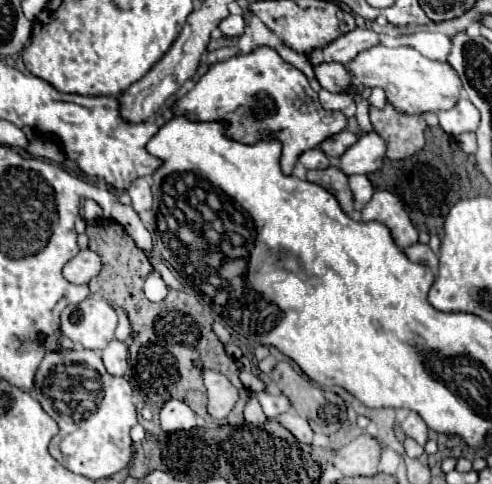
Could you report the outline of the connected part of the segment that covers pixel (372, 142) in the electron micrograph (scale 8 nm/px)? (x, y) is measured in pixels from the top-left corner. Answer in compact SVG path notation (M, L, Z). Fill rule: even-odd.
M362 133L358 141L340 157L340 169L346 175L354 173L374 173L382 167L382 159L386 155L386 141L376 133Z

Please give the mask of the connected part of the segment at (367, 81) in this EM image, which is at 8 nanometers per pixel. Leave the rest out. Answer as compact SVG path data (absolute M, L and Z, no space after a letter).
M376 45L376 49L366 49L354 61L346 65L352 73L360 73L360 83L364 87L382 87L388 103L402 115L422 115L428 111L452 109L462 91L462 83L458 73L450 67L450 63L434 61L424 57L412 47L384 47Z

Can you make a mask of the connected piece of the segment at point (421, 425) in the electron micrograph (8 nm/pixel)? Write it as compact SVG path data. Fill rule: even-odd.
M410 411L400 425L402 425L406 437L416 439L420 445L428 443L428 427L426 427L426 423L422 421L422 417L416 411Z

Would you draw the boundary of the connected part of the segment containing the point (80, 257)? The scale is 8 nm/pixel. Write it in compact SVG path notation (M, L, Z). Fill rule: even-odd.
M78 235L78 255L68 261L68 265L64 267L64 277L74 283L74 285L82 285L82 283L90 283L92 277L96 277L102 269L102 261L98 257L98 253L94 253L88 247L88 237L86 235Z

